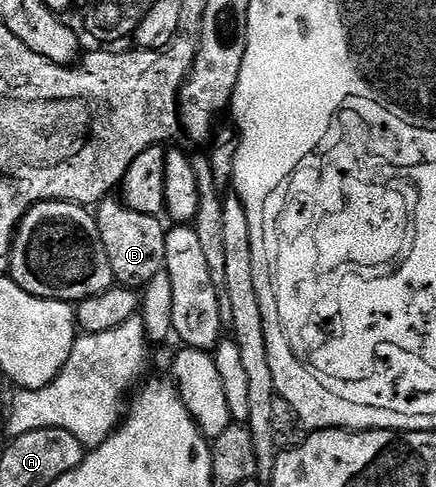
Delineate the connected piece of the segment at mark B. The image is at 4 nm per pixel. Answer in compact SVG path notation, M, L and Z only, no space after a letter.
M104 200L97 206L97 241L103 246L113 268L116 283L123 288L146 287L165 270L165 236L167 230L154 214L133 212L122 201Z

